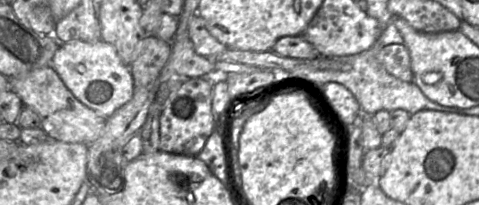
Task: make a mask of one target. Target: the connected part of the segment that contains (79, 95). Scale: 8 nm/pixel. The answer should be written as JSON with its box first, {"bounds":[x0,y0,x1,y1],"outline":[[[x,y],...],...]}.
{"bounds":[49,40,134,119],"outline":[[[103,40],[97,42],[70,41],[60,44],[49,66],[57,72],[65,86],[78,101],[103,119],[108,119],[133,97],[134,81],[129,67],[123,63],[116,48]]]}

